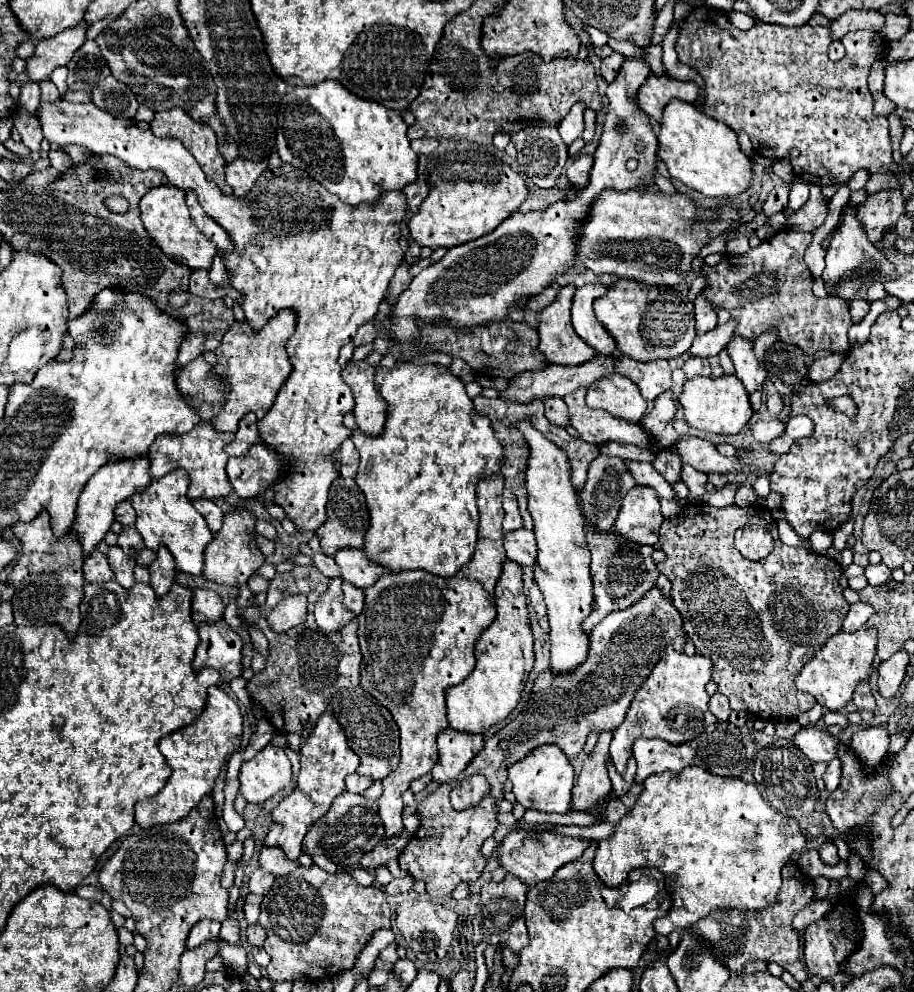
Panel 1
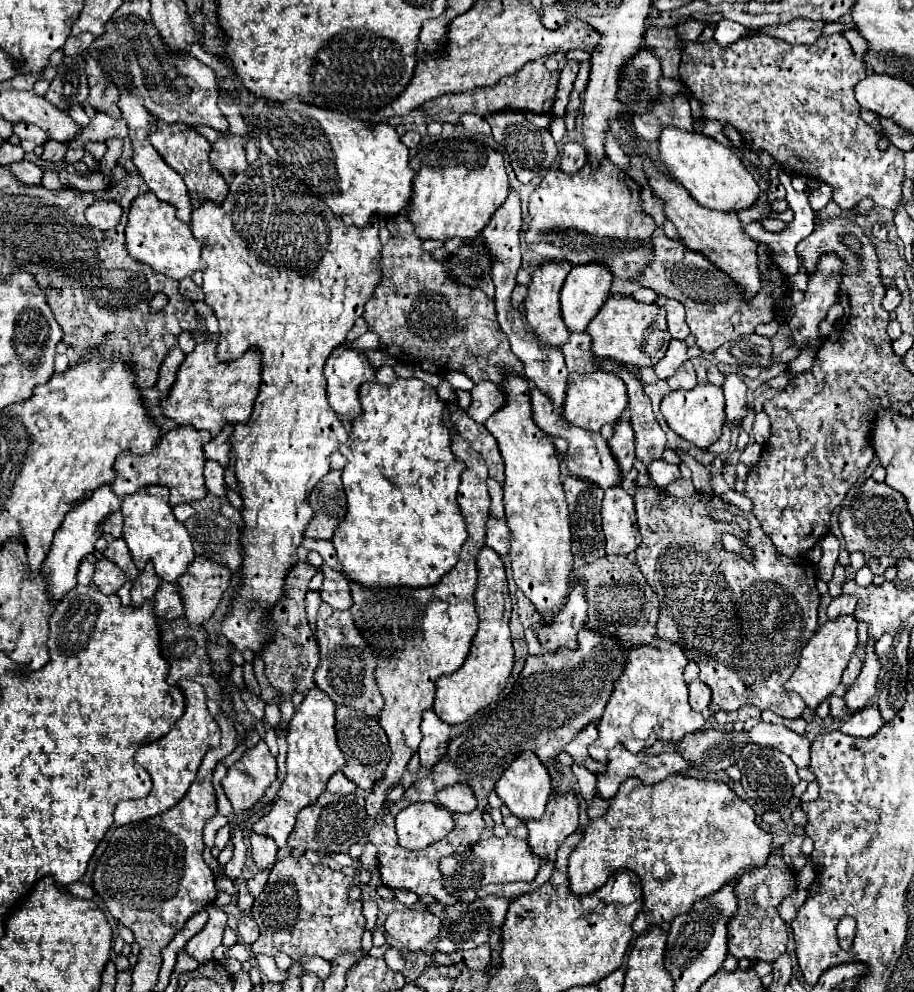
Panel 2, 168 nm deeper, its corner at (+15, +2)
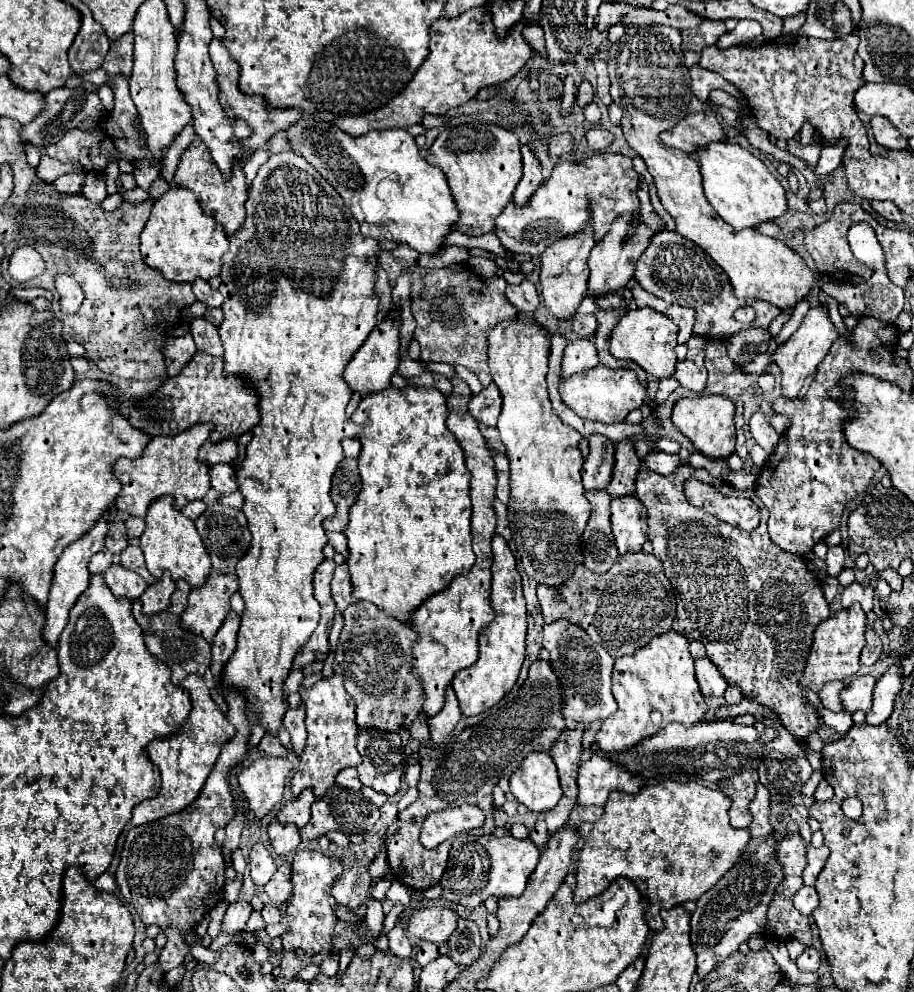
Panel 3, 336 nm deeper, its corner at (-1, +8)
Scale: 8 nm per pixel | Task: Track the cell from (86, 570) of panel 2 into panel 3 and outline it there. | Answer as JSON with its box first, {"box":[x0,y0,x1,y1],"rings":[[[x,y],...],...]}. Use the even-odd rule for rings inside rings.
{"box":[88,548,112,574],"rings":[[[104,548],[104,550],[100,550],[98,554],[92,556],[88,570],[90,570],[90,574],[104,574],[110,566],[112,566],[112,552]]]}

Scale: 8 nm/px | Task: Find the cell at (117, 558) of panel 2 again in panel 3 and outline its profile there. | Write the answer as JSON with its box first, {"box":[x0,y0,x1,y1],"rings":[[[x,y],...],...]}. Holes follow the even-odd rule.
{"box":[120,546,154,584],"rings":[[[128,546],[122,554],[120,554],[120,564],[138,572],[148,584],[154,584],[154,576],[148,572],[146,564],[144,564],[144,556],[142,556],[142,550],[138,546]]]}

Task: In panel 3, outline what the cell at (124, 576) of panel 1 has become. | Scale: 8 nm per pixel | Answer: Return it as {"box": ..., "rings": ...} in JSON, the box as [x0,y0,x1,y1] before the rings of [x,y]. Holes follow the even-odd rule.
{"box":[104,564,148,600],"rings":[[[112,564],[108,572],[104,572],[104,580],[116,596],[126,596],[130,600],[140,598],[148,586],[140,574],[130,572],[122,564]]]}

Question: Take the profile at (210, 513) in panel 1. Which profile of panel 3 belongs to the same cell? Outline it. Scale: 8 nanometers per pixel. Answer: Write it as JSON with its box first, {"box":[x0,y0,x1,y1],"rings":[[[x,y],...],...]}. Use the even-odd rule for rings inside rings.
{"box":[182,500,206,520],"rings":[[[192,500],[190,504],[186,504],[186,506],[184,506],[182,514],[184,514],[184,516],[188,516],[190,520],[196,520],[204,510],[206,510],[206,504],[204,504],[202,500]]]}

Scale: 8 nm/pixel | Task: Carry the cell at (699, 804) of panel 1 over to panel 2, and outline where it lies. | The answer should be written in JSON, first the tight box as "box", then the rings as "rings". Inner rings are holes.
{"box":[568,774,772,934],"rings":[[[672,774],[658,784],[646,786],[636,778],[628,778],[618,794],[610,798],[606,814],[590,820],[586,826],[584,838],[576,844],[570,856],[568,886],[570,894],[586,896],[596,892],[598,886],[604,886],[612,872],[632,870],[640,878],[644,898],[642,912],[636,916],[632,928],[636,934],[646,934],[648,926],[672,922],[678,914],[688,912],[696,900],[714,894],[728,880],[744,874],[744,870],[764,866],[770,854],[770,844],[772,836],[760,830],[754,810],[724,782],[706,782]]]}

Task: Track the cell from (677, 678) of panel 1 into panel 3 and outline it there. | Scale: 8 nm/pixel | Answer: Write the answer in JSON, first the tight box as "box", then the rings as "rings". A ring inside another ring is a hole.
{"box":[596,632,708,754],"rings":[[[666,632],[654,636],[650,644],[636,650],[630,656],[622,656],[614,662],[612,694],[618,702],[618,712],[602,722],[596,734],[596,744],[604,754],[630,752],[636,744],[652,738],[656,732],[672,722],[692,728],[704,722],[708,704],[698,688],[694,676],[694,658],[690,656],[688,638],[680,632]]]}

